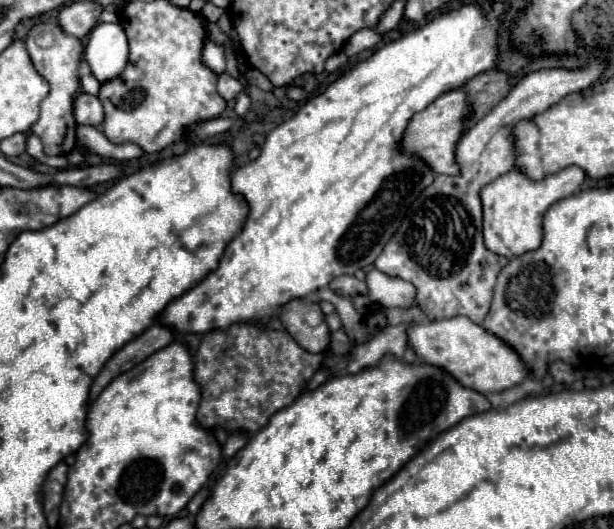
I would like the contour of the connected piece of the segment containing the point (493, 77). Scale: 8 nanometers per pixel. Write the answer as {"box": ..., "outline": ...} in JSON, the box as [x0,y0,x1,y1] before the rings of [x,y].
{"box":[464,69,512,127],"outline":[[[494,69],[474,77],[474,81],[468,81],[464,89],[466,93],[470,93],[470,97],[474,97],[474,121],[470,121],[472,127],[510,93],[512,81],[506,71]]]}

